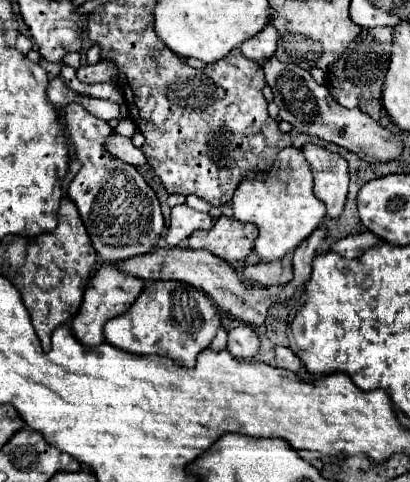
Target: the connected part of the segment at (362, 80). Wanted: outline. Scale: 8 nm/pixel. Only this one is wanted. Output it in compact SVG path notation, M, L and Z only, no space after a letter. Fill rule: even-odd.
M393 28L361 30L361 34L347 46L343 56L327 70L327 88L339 100L339 104L343 104L345 108L357 106L375 120L381 118L383 114L381 88L385 72L389 68L391 48L393 48Z

